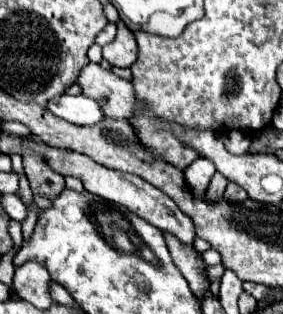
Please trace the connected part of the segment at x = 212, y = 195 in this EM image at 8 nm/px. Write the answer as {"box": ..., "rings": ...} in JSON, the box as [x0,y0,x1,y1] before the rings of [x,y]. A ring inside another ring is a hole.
{"box":[206,173,228,203],"rings":[[[214,173],[214,177],[212,177],[212,181],[210,181],[210,187],[208,187],[208,193],[206,193],[206,201],[208,203],[214,203],[214,201],[218,201],[222,195],[224,195],[224,189],[226,189],[226,185],[228,185],[228,179],[222,175],[222,173]]]}

